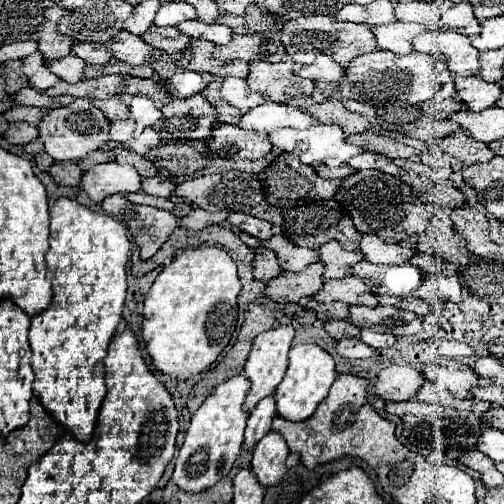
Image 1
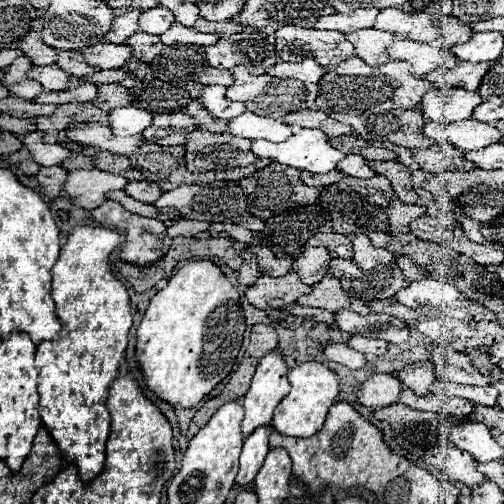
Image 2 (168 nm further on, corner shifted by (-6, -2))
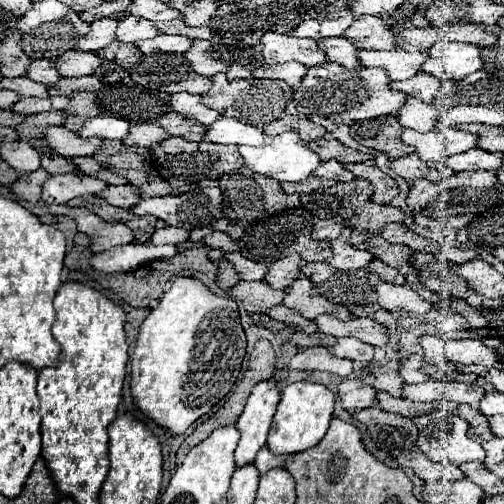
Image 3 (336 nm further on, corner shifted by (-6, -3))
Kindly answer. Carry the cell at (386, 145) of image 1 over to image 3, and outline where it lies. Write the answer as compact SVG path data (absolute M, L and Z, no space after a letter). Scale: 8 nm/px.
M318 138L318 140L312 140L306 146L312 152L316 152L320 160L338 160L342 164L348 164L348 162L370 162L372 160L370 154L362 154L362 152L350 150L350 148L342 146L334 138Z

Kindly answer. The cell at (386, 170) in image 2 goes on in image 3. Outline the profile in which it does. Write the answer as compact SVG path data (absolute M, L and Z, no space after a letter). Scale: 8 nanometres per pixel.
M346 164L346 168L356 178L364 178L370 182L372 186L370 200L376 204L388 204L400 192L396 182L390 176L386 176L380 168L376 168L374 164Z

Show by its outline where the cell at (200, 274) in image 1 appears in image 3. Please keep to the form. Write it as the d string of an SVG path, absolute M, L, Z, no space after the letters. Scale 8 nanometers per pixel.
M178 276L170 290L162 294L162 302L148 314L140 326L136 350L130 362L130 392L140 412L154 420L172 436L182 436L198 418L206 416L238 380L246 354L246 336L240 326L236 300L214 296L202 282Z

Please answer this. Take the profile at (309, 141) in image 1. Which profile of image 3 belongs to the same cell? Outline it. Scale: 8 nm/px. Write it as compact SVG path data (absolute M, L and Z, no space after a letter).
M296 132L278 134L272 140L268 140L264 146L258 146L258 148L238 146L238 152L244 158L244 166L248 166L252 172L262 174L266 178L274 178L278 182L302 182L320 164L320 158L312 150L306 148L306 144L298 138Z

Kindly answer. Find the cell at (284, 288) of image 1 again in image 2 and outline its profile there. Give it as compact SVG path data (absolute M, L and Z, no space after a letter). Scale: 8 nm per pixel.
M290 271L284 277L262 275L260 281L244 291L244 295L258 309L284 309L288 305L294 305L298 297L310 291L310 285L304 285L300 281L300 275L296 271Z

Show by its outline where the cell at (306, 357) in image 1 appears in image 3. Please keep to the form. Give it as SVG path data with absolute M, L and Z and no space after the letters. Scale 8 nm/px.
M294 382L286 386L268 434L268 450L272 450L276 456L282 454L288 456L316 446L330 426L332 412L334 412L334 394L326 386L310 382Z

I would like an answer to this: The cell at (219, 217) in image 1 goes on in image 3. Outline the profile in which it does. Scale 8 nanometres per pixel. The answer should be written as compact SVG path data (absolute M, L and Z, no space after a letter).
M172 226L154 230L154 234L150 238L152 244L172 244L172 246L178 246L178 244L182 244L186 240L188 240L188 230L184 230L184 228L172 228Z

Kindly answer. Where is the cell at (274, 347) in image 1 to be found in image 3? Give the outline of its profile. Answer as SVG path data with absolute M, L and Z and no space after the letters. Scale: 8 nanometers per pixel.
M274 380L260 382L252 390L244 412L236 422L236 428L240 430L240 442L236 448L234 462L238 468L254 462L258 450L266 444L270 422L274 418L278 402L280 402L280 392L276 390Z

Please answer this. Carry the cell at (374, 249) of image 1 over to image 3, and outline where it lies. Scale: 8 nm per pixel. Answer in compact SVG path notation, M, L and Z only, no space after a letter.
M342 230L340 236L336 240L332 240L332 258L328 260L328 264L332 268L338 270L354 270L354 268L362 268L372 260L372 254L356 250L350 242L348 242L348 230Z

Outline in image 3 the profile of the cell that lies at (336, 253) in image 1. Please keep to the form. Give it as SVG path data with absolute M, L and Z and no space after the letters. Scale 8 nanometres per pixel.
M296 254L280 258L280 260L270 264L270 268L268 268L268 272L266 272L266 276L262 280L266 280L272 288L282 290L282 288L290 286L294 280L302 278L300 262L302 262L302 258L296 256Z

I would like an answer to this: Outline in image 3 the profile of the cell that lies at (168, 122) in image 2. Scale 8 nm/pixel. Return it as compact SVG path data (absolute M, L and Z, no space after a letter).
M142 122L142 124L130 126L128 138L124 138L122 144L136 146L136 148L150 148L152 144L162 142L164 138L168 138L164 128L160 128L158 124L152 124L152 122Z

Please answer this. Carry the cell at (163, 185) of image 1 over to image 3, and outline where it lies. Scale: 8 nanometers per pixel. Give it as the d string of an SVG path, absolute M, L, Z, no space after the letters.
M124 184L124 186L108 186L106 190L102 190L98 194L98 198L104 198L108 204L118 206L118 208L126 208L126 210L140 202L138 188L134 188L130 184Z

